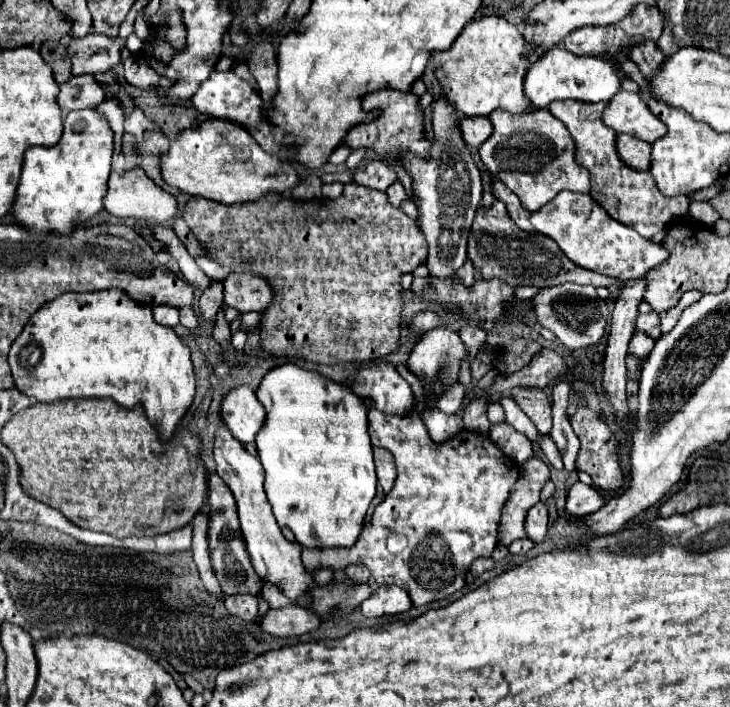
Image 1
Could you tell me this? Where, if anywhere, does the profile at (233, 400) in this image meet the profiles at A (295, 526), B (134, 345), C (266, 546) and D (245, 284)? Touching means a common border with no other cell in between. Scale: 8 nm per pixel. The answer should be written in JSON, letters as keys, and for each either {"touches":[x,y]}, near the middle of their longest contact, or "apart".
{"A":{"touches":[264,415]},"B":"apart","C":{"touches":[231,433]},"D":"apart"}

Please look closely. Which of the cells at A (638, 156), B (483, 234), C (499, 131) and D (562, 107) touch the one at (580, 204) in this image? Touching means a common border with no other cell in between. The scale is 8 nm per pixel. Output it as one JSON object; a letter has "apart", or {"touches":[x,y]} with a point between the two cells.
{"A":"apart","B":{"touches":[573,261]},"C":{"touches":[559,194]},"D":{"touches":[616,219]}}

